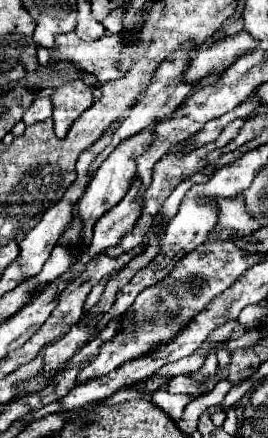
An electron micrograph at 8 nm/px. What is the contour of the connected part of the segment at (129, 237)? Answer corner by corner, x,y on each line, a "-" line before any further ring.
234,120
228,128
224,128
224,136
220,136
220,140
216,140
216,142
212,142
212,144
206,144
206,146
202,146
202,148
196,148
194,152
190,152
188,156
176,156
176,154
170,154
170,156
164,156
156,166
154,166
154,172
152,172
152,184
150,184
150,188
146,190
146,194
144,194
144,204
142,204
142,216
138,218
138,222
134,224
134,228
132,228
132,232
130,234
124,234
124,238
120,238
120,244
118,244
118,248
120,248
120,254
124,254
124,252
128,252
128,250
132,250
134,246
138,246
142,240
144,240
144,234
150,230
150,226
152,226
152,220
154,220
154,216
156,216
156,212
160,210
160,206
162,206
162,202
170,196
170,192
182,182
182,180
186,180
186,178
190,178
190,176
194,176
196,172
200,172
202,168
204,168
204,160
206,160
206,154
210,152
210,150
214,150
214,148
222,148
224,144
228,144
236,134
238,134
238,128
244,124
244,120

